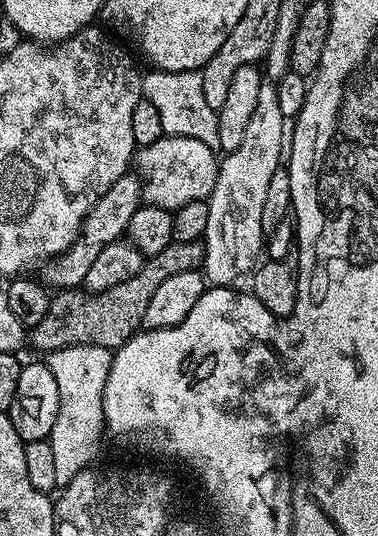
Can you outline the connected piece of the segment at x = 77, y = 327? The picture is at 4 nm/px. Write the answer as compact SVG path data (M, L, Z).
M185 241L184 243L169 244L161 253L150 256L144 262L141 273L129 281L121 281L121 285L113 285L113 289L108 291L93 291L88 293L83 289L59 289L51 295L51 304L49 313L37 321L37 325L30 328L29 343L32 343L37 350L42 353L65 349L67 346L103 346L110 349L118 349L136 334L143 327L143 318L145 317L145 308L153 298L153 293L160 287L168 277L174 277L176 273L189 273L190 271L200 270L203 266L203 244Z

